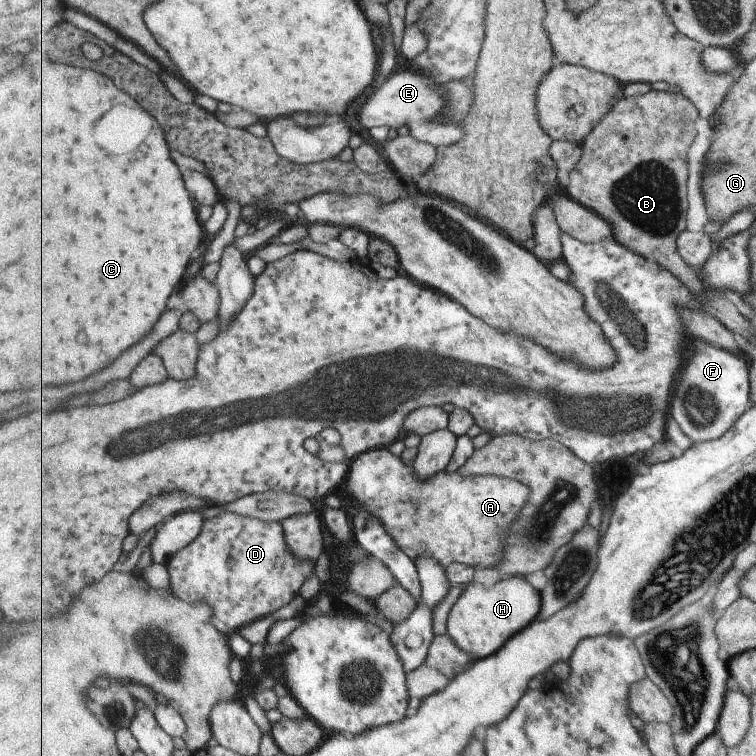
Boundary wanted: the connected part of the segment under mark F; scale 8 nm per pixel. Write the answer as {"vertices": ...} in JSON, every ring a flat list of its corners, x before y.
{"vertices":[[692,337,686,363,677,378,676,391,670,404,673,418,692,444,721,438,752,407,751,365,752,362,743,353,734,353,708,340]]}

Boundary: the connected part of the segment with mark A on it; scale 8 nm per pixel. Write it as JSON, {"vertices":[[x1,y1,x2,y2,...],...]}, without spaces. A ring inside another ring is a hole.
{"vertices":[[378,448,360,454,348,470,349,478,346,480,346,490,354,506,354,511,363,510,381,518,383,528,393,538,395,544,412,558,435,559,441,566,447,568,453,562,465,564,485,570,497,567,503,562,505,556,505,540,515,520,521,516,525,504,529,502,531,488,519,480,501,478,501,476,471,476,465,478,459,472,439,472,433,478,419,480,414,470,414,460,407,466,401,458,393,454,389,448],[415,476,415,488,409,486,409,478]]}

